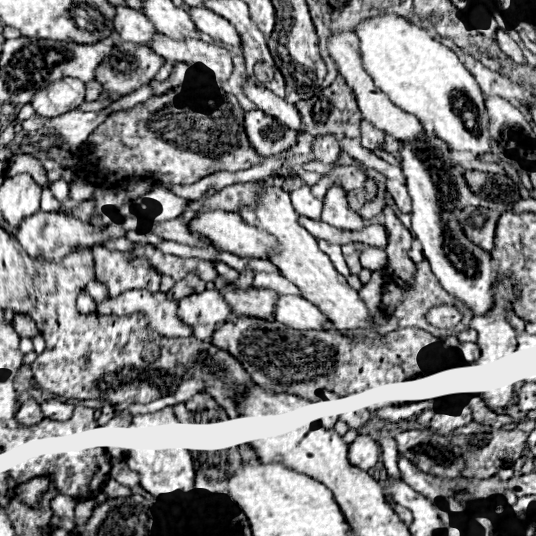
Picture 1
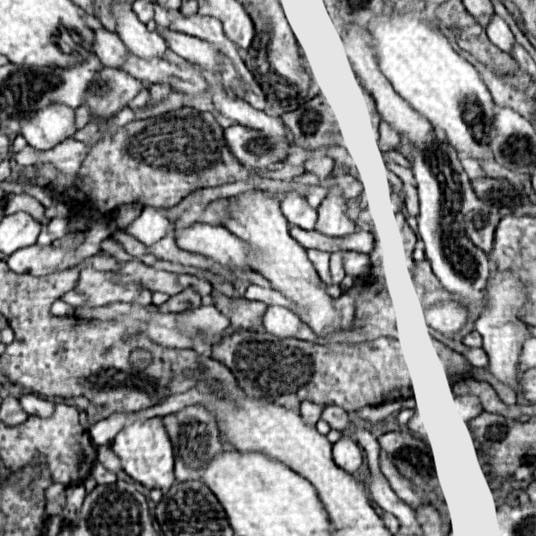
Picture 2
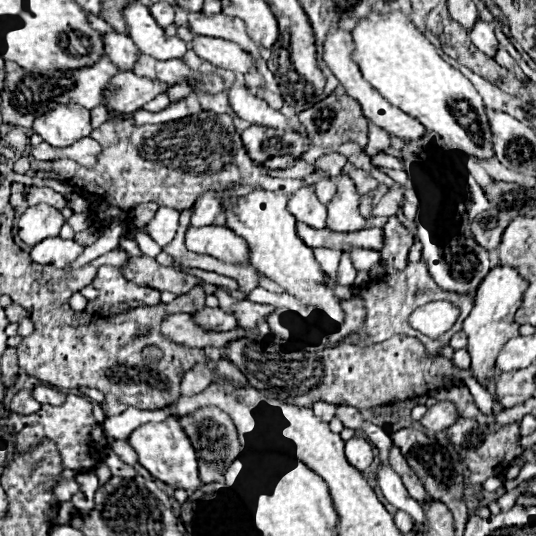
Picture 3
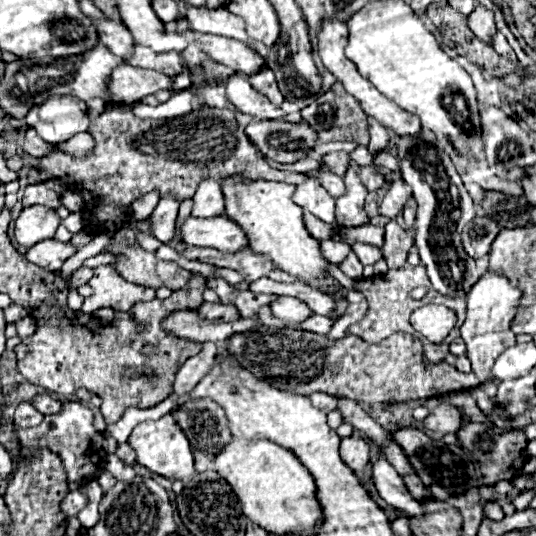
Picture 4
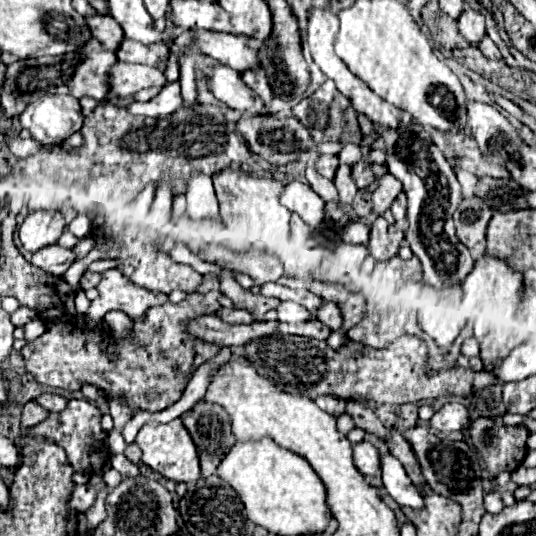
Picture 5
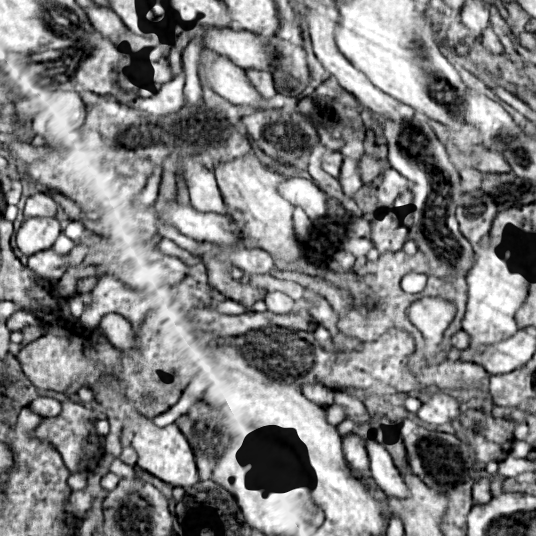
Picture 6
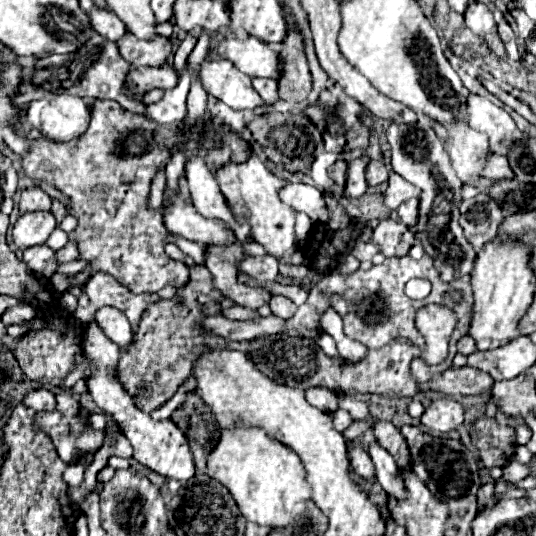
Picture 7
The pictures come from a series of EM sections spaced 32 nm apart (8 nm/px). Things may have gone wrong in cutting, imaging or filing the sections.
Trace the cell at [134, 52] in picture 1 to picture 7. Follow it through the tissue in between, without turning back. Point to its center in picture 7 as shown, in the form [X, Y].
[140, 80]

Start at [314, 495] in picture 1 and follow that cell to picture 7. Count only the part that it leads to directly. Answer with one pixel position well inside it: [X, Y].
[266, 478]

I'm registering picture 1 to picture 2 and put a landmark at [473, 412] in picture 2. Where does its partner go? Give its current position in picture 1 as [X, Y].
[461, 422]

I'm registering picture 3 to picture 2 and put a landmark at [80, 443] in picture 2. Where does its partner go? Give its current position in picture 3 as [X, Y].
[93, 434]

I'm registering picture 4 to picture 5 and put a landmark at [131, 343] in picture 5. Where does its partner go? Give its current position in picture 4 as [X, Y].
[119, 340]

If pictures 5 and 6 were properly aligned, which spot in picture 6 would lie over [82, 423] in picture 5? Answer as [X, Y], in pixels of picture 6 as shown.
[78, 427]

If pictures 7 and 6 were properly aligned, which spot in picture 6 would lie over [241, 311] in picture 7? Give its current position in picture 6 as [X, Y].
[237, 305]

